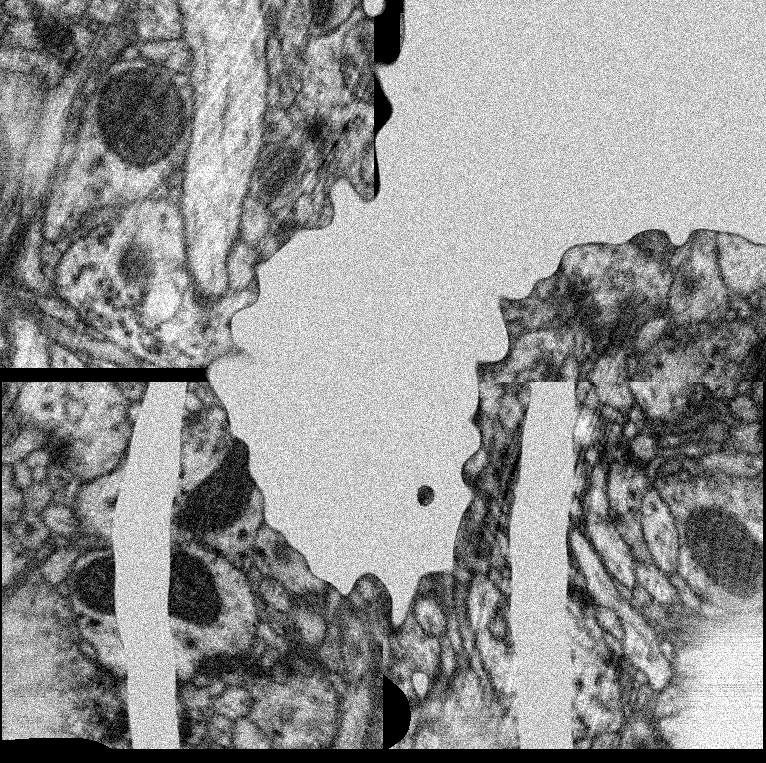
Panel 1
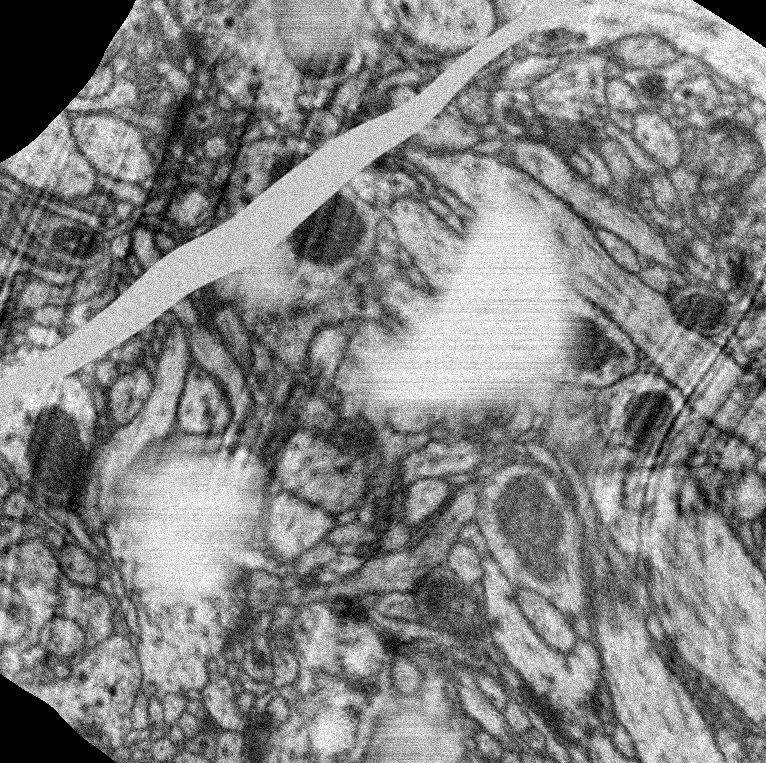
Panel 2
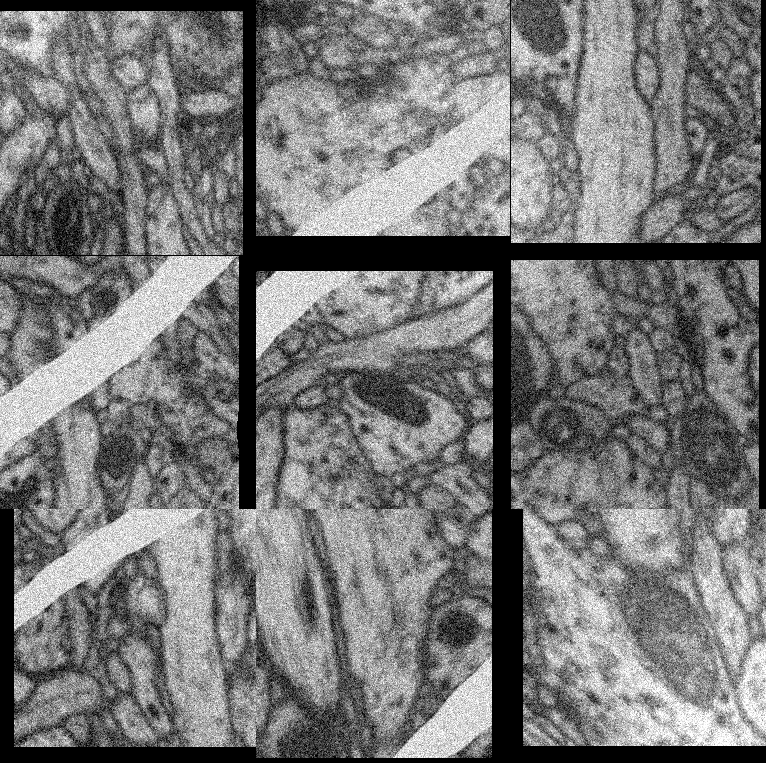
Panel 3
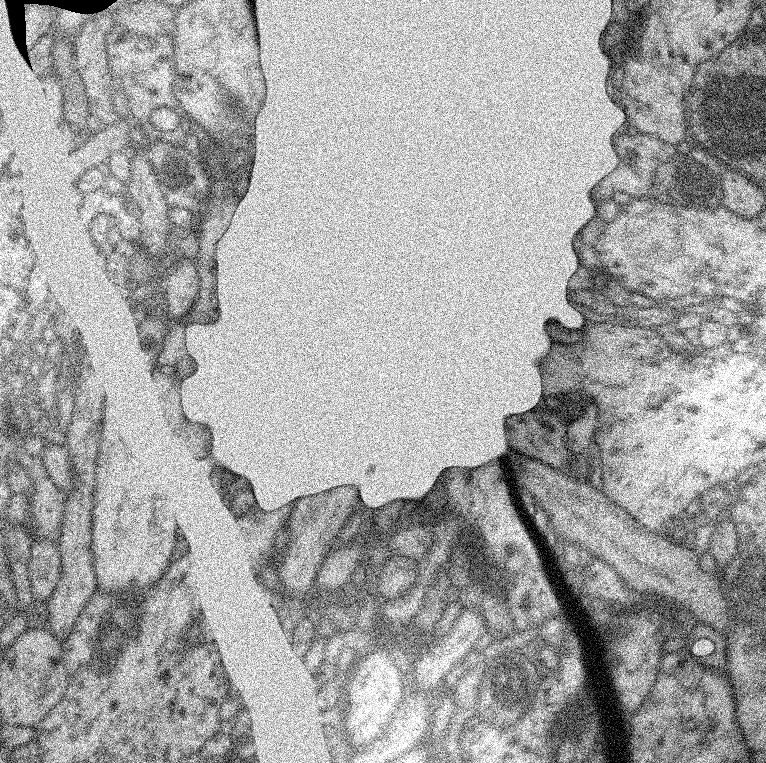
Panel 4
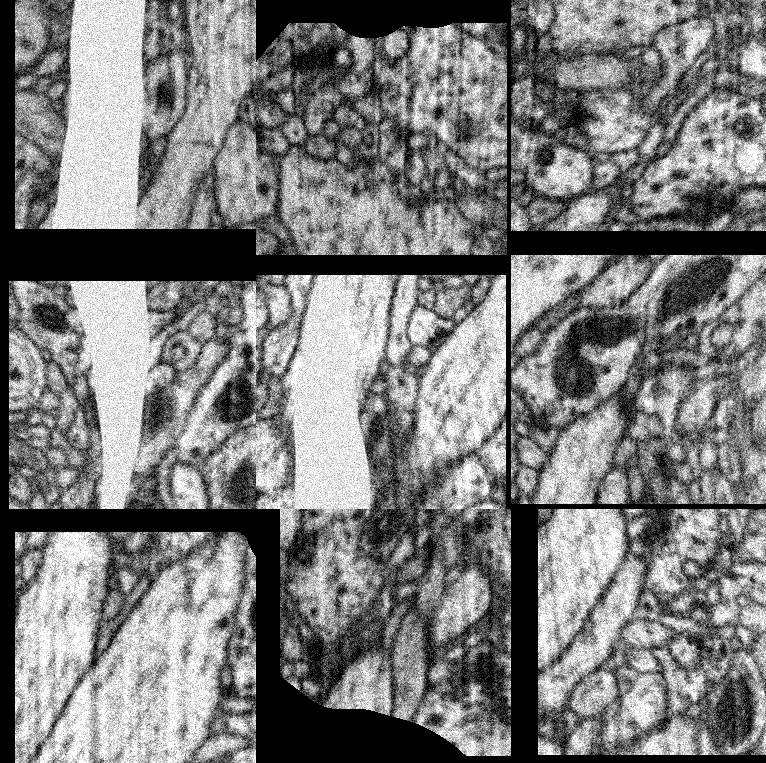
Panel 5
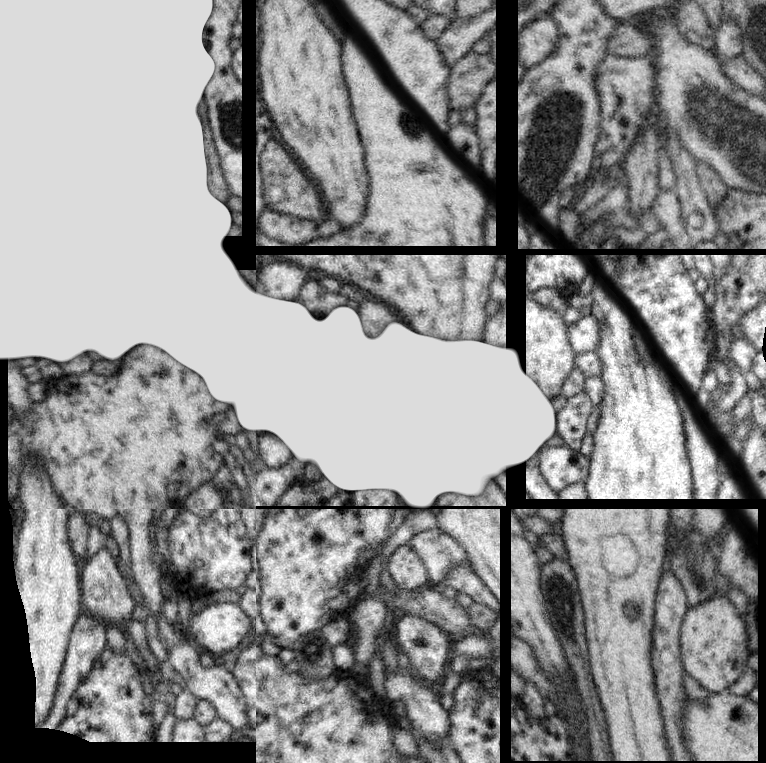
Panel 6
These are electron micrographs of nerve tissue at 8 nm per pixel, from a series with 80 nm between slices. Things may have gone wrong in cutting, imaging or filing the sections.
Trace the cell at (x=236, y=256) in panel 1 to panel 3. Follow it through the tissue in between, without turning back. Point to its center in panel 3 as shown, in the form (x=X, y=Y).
(x=647, y=73)

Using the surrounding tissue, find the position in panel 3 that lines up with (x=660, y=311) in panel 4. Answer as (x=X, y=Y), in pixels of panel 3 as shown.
(x=389, y=31)

